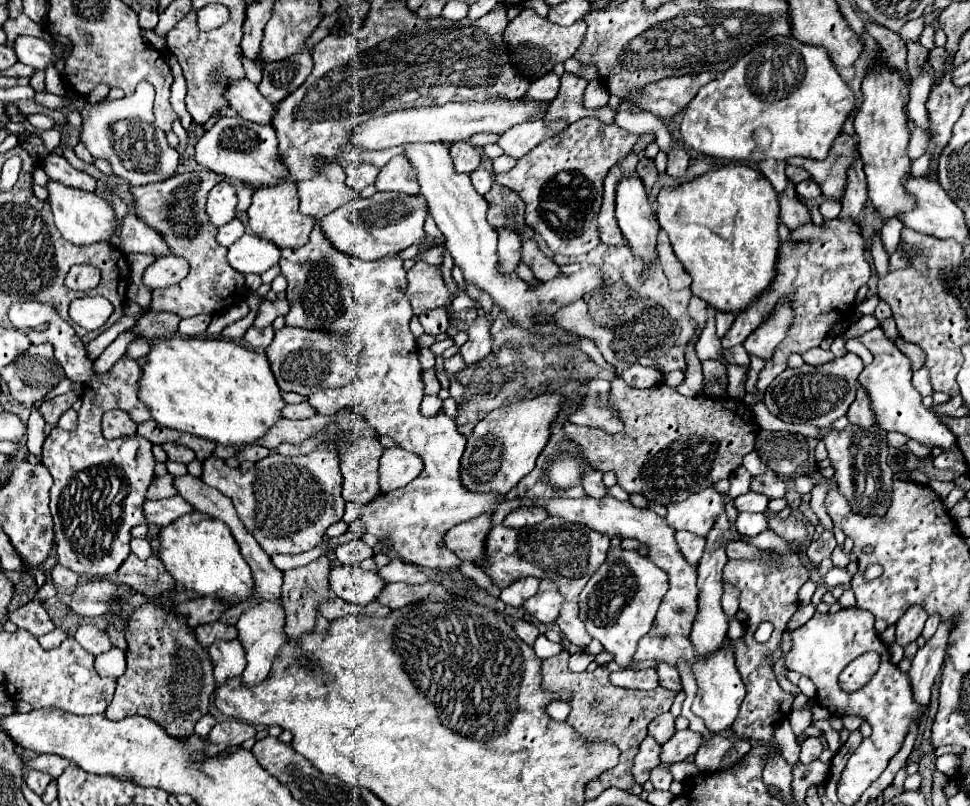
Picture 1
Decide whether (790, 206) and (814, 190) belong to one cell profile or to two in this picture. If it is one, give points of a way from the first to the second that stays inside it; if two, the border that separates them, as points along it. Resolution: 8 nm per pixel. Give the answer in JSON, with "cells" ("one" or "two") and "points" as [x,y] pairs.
{"cells":"two","points":[[796,185],[797,194],[800,196],[800,199],[804,200],[806,203]]}

